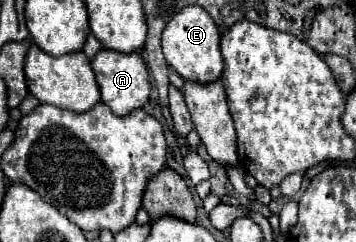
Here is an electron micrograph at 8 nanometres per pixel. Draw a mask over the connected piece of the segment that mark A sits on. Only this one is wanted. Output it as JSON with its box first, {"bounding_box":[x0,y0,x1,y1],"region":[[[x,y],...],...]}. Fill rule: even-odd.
{"bounding_box":[91,50,149,116],"region":[[[99,50],[95,58],[91,58],[91,68],[95,72],[99,90],[101,90],[101,100],[111,108],[113,114],[125,116],[135,108],[143,108],[149,100],[149,72],[145,68],[143,58],[135,54],[123,54],[123,52],[113,52],[113,50]]]}

